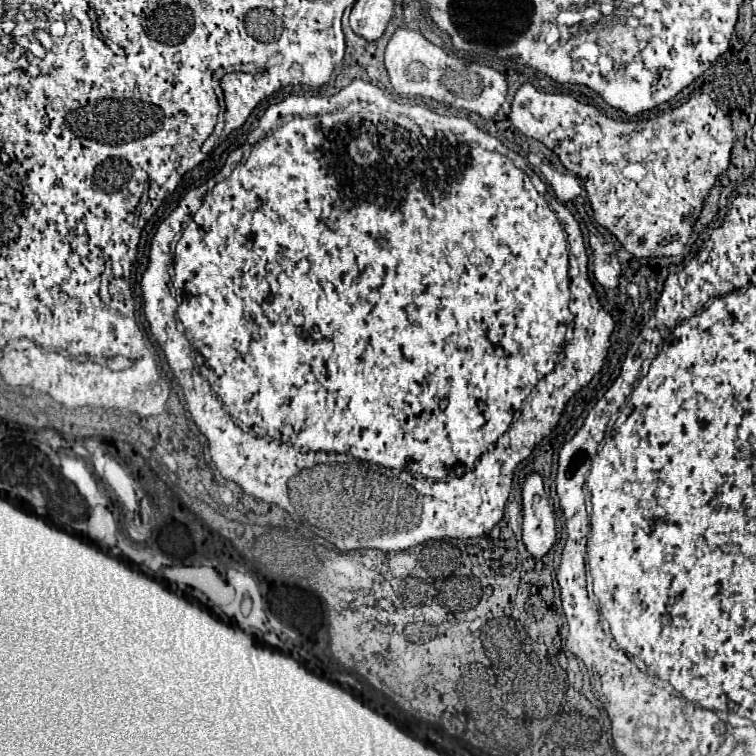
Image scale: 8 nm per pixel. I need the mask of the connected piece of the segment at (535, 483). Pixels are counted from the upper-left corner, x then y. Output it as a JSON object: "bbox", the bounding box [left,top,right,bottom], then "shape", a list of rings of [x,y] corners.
{"bbox":[522,473,556,557],"shape":[[[540,473],[526,475],[522,487],[522,541],[530,555],[544,557],[556,541],[556,519],[546,499]]]}

